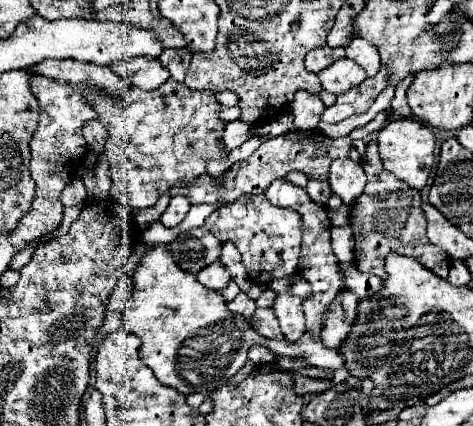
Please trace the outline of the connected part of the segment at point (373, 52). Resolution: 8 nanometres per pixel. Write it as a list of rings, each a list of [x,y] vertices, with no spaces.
[[[355,37],[351,41],[351,45],[347,47],[347,57],[353,59],[357,65],[361,65],[369,77],[375,77],[379,67],[381,67],[381,61],[379,61],[379,53],[377,53],[377,47],[361,37]]]

